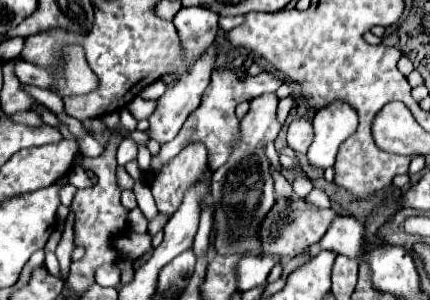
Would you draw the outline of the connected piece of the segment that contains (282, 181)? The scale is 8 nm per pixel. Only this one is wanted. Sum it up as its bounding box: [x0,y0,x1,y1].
[270,164,294,198]

